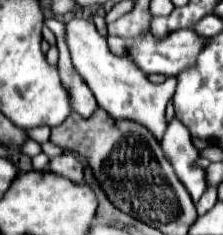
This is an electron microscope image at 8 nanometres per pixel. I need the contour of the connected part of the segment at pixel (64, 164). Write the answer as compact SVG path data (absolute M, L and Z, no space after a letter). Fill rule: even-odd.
M62 153L60 157L50 159L50 171L70 179L72 183L82 183L82 161L74 153Z

